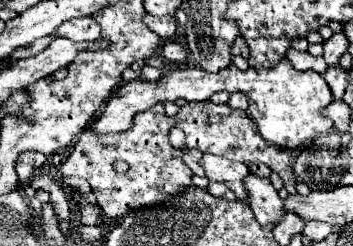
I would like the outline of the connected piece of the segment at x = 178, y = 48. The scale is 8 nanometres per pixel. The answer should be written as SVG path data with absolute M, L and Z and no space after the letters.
M166 40L164 46L162 46L162 56L164 56L168 62L176 62L176 64L180 64L180 62L186 60L188 50L186 50L182 44L174 42L174 40Z

